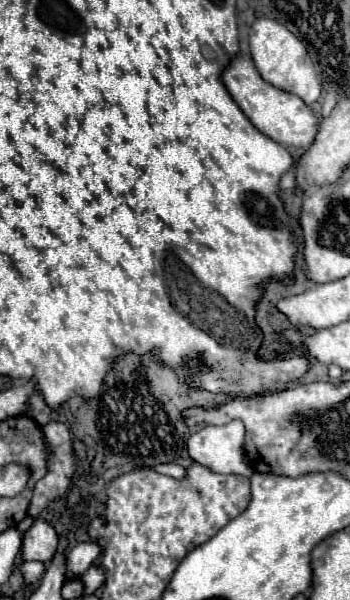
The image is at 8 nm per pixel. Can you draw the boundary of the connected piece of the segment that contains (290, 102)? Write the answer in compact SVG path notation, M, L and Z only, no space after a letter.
M238 55L236 59L232 59L232 63L222 75L222 81L226 89L230 91L232 99L238 103L238 107L244 111L244 115L252 121L252 125L260 133L264 133L266 137L274 139L280 145L290 145L290 147L300 147L300 149L308 149L312 145L318 131L316 113L300 97L292 93L284 93L282 89L276 89L270 83L266 83L256 71L250 57Z

